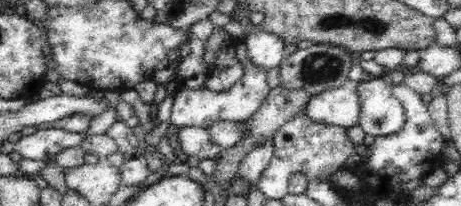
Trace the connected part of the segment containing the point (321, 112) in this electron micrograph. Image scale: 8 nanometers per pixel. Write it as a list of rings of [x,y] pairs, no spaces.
[[[346,84],[315,94],[304,107],[304,114],[345,129],[358,126],[360,101],[355,87]]]

